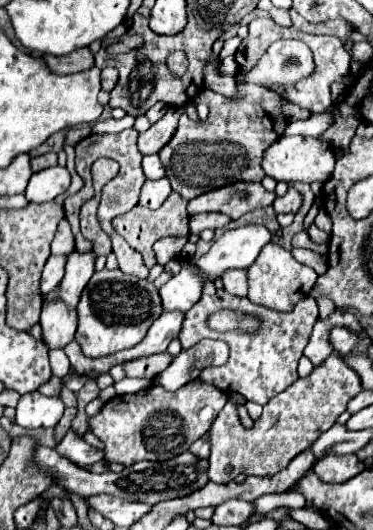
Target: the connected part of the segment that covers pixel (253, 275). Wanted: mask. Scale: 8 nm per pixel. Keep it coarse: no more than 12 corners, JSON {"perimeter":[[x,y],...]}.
{"perimeter":[[266,244],[248,272],[248,298],[290,312],[318,278]]}

